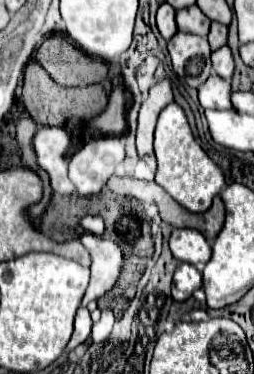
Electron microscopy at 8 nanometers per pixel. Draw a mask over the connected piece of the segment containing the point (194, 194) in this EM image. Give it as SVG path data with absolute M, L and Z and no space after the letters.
M171 102L171 106L165 106L159 114L155 128L155 156L157 156L155 182L189 212L207 212L213 198L221 192L225 178L221 168L195 142L187 116L181 110L181 106L175 106L175 102Z

